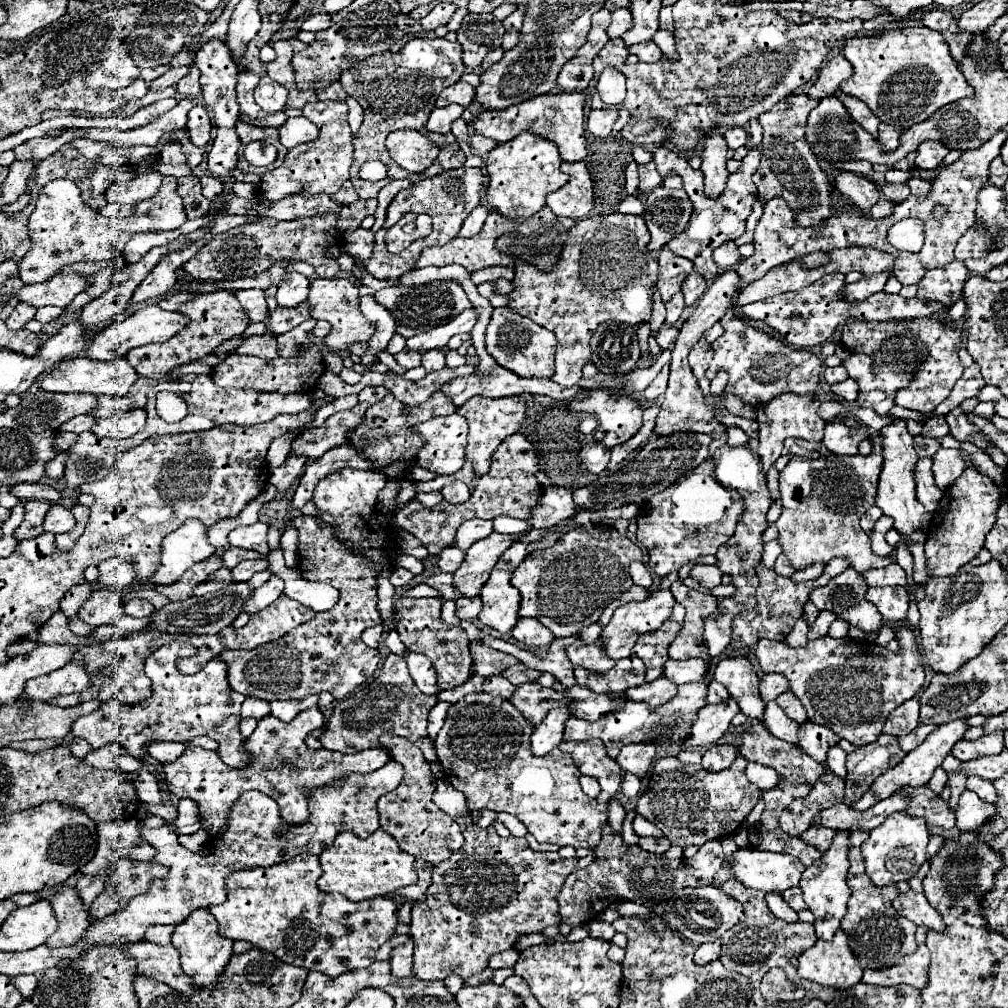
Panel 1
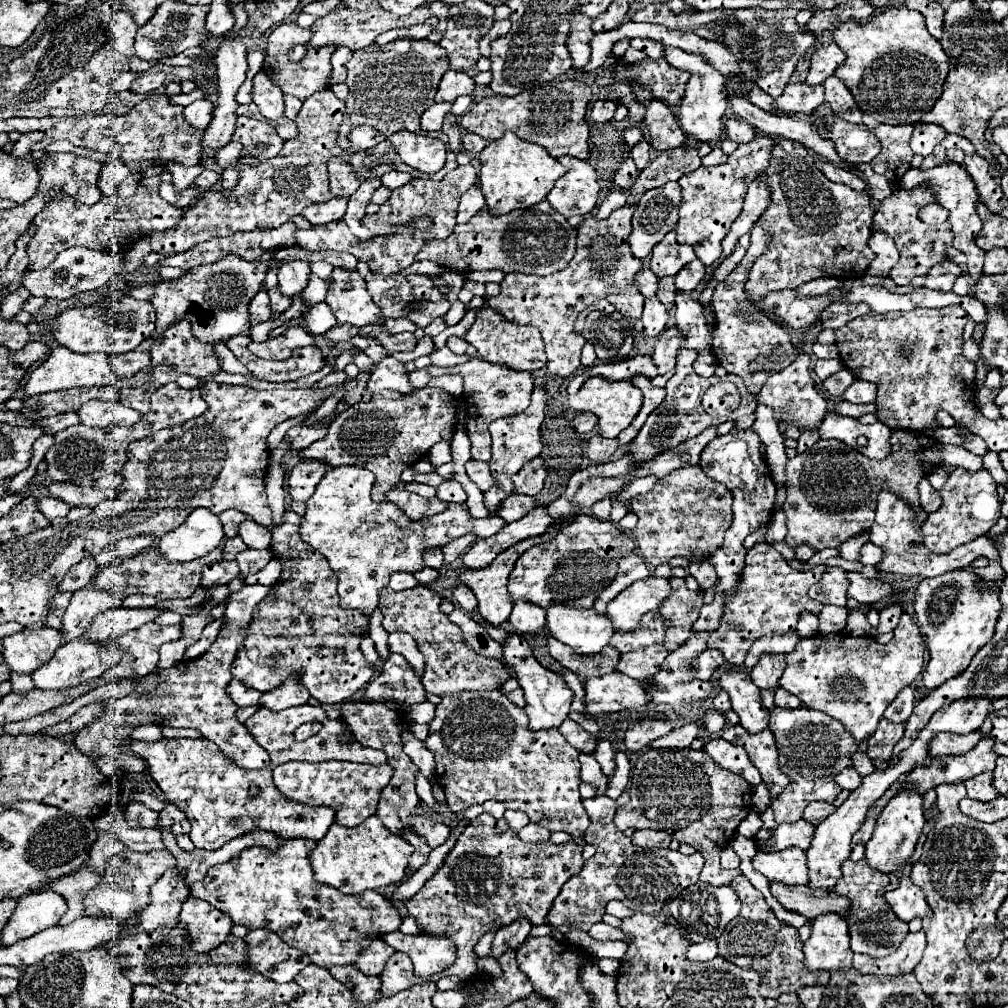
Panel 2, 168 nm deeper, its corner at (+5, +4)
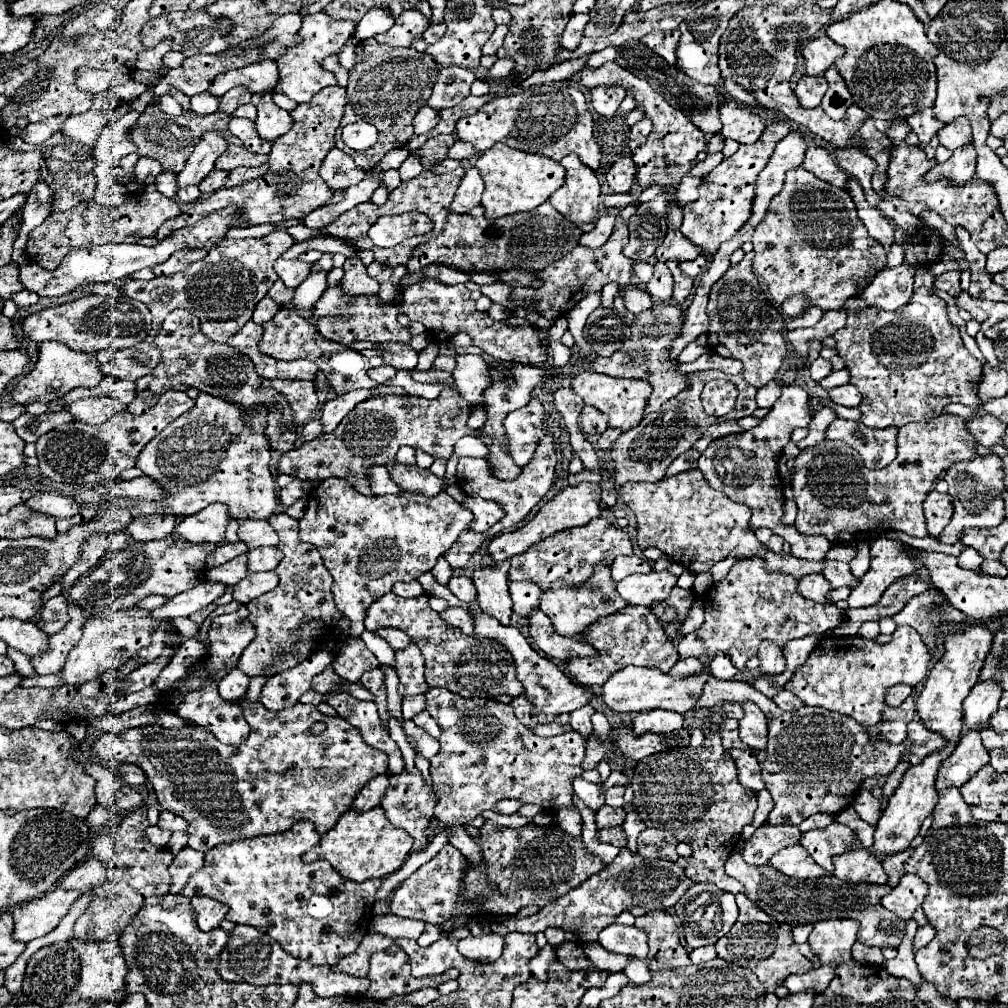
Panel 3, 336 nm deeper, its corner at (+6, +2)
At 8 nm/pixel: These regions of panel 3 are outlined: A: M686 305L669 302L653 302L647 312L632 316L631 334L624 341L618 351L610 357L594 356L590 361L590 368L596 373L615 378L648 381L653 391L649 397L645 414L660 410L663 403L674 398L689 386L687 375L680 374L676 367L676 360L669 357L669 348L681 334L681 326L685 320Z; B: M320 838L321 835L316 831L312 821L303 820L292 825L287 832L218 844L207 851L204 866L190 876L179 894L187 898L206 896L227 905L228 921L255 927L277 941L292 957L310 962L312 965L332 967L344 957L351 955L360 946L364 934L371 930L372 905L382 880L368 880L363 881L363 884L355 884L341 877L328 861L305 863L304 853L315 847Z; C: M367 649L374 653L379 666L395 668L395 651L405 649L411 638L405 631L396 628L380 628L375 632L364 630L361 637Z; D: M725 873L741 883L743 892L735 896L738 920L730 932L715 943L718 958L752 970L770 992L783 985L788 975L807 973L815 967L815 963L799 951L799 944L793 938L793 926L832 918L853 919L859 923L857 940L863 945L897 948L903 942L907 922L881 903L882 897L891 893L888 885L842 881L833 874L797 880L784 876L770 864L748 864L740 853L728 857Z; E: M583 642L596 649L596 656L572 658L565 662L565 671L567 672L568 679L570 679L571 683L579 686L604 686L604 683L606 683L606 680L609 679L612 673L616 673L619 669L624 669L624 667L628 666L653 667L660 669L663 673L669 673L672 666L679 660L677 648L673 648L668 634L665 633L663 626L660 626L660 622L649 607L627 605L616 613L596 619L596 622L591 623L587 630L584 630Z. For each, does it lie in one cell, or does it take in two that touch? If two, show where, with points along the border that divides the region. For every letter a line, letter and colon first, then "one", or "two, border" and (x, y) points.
A: one
B: one
C: two, border (374, 633), (381, 636), (394, 652)
D: two, border (744, 892), (749, 899), (776, 921), (786, 922), (792, 926)
E: one

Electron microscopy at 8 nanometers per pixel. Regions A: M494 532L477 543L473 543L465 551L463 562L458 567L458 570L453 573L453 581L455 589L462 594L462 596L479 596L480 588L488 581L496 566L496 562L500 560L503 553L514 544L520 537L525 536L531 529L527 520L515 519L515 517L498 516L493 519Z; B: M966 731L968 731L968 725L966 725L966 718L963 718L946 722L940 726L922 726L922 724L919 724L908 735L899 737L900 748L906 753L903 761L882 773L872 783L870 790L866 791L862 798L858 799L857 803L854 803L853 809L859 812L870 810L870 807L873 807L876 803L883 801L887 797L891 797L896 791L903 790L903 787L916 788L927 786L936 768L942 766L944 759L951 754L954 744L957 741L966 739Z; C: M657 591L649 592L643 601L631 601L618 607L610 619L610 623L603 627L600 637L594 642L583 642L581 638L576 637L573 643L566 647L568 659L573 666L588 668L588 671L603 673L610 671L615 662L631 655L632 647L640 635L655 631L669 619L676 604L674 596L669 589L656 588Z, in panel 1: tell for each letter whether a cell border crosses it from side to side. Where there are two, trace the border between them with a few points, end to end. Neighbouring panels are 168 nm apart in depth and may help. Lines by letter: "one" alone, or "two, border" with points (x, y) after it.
A: two, border (494, 532), (506, 534), (526, 532)
B: two, border (937, 727), (922, 741), (906, 753)
C: two, border (599, 637), (602, 648), (614, 662)

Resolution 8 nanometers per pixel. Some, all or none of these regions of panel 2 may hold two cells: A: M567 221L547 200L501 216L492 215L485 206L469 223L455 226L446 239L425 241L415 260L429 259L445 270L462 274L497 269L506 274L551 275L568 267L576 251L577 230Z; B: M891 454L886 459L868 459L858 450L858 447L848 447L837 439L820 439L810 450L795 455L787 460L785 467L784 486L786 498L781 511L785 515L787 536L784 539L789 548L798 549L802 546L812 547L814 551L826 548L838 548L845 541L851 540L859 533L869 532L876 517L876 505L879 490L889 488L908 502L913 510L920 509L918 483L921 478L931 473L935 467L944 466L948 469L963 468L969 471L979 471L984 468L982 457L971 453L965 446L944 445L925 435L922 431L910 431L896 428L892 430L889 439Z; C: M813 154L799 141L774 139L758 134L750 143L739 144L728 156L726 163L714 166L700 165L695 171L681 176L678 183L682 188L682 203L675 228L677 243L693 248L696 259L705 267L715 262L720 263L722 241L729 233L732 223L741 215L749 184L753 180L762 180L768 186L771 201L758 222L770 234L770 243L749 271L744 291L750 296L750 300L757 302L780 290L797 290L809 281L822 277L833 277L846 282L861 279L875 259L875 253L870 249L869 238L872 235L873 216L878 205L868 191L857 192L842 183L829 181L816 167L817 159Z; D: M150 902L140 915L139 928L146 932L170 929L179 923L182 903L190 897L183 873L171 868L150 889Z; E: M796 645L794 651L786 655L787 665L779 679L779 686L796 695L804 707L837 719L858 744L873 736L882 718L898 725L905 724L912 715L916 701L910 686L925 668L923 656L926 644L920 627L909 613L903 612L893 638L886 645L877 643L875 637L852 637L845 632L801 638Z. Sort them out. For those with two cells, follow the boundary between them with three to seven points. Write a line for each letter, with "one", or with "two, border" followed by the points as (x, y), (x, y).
A: one
B: one
C: two, border (777, 139), (769, 151), (768, 164), (755, 177), (756, 179)
D: one
E: two, border (909, 686), (906, 686), (887, 705), (883, 711), (883, 717)

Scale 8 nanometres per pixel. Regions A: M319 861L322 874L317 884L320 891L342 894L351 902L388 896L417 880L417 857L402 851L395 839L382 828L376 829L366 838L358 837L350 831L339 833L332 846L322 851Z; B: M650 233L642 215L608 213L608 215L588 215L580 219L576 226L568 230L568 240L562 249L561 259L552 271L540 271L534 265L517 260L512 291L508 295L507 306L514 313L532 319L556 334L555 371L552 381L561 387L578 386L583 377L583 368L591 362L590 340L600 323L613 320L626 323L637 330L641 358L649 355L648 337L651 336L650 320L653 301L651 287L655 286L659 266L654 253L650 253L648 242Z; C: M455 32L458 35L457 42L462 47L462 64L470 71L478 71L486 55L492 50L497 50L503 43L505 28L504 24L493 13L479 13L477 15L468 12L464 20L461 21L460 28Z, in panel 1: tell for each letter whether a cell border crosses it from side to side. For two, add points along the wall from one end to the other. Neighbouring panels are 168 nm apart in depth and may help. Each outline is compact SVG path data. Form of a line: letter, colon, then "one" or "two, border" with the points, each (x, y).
A: one
B: one
C: one

